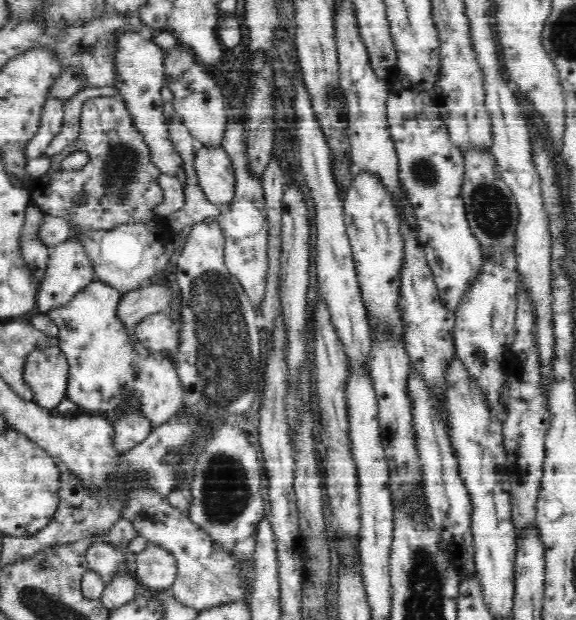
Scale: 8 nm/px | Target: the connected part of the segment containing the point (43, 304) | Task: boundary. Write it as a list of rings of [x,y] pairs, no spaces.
[[[70,237],[62,243],[50,248],[50,257],[47,261],[47,269],[41,280],[38,302],[42,315],[49,314],[59,307],[70,303],[78,294],[83,293],[94,282],[98,281],[96,264],[88,255],[87,248],[76,237]]]

